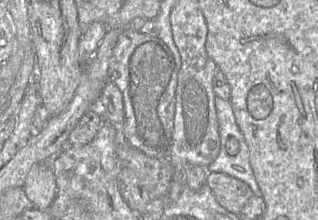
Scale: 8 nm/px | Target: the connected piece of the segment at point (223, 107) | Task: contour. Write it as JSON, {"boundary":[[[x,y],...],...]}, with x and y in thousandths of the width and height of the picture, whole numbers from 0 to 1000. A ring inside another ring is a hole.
{"boundary":[[[676,441],[686,541],[692,682],[679,723],[651,759],[654,782],[695,782],[767,823],[799,886],[821,891],[783,727],[783,677],[752,586],[723,455]]]}

